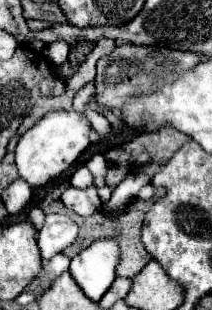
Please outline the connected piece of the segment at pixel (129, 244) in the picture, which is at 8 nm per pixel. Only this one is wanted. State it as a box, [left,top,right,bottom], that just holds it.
[94,199,154,277]

